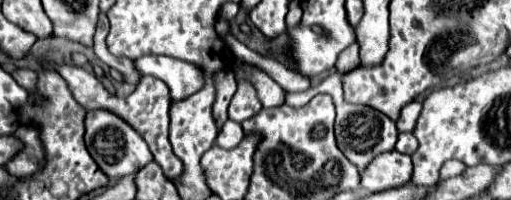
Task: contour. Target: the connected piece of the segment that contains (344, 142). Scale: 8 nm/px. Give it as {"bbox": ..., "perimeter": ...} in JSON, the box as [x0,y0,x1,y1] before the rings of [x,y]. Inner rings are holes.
{"bbox":[286,71,398,171],"perimeter":[[[332,71],[332,75],[328,75],[318,87],[310,87],[308,91],[302,91],[302,93],[288,93],[286,103],[292,105],[292,107],[304,107],[308,103],[308,99],[312,99],[316,93],[330,93],[332,99],[334,99],[334,105],[336,105],[336,141],[338,141],[338,149],[360,171],[364,171],[376,155],[394,149],[398,131],[396,131],[396,123],[390,117],[386,117],[384,113],[380,113],[372,107],[366,107],[366,105],[350,105],[342,99],[342,77],[344,75],[346,73],[342,73],[342,71]]]}

